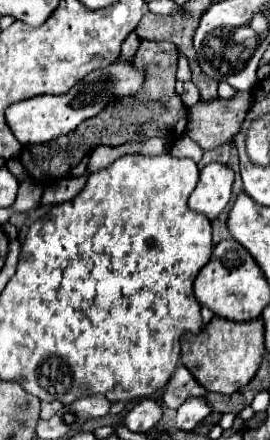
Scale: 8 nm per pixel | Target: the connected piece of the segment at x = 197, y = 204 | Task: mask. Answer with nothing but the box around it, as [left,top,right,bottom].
[189,163,233,219]

